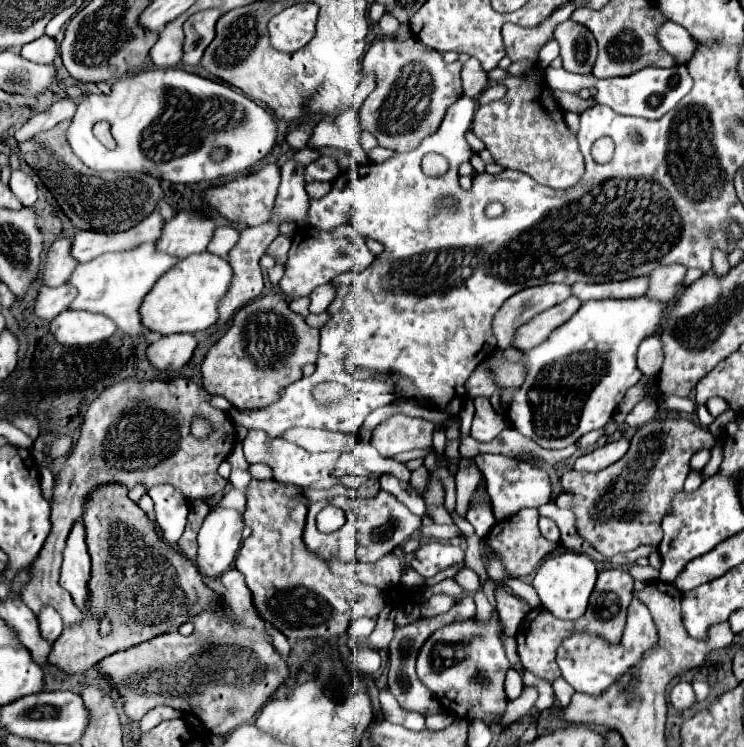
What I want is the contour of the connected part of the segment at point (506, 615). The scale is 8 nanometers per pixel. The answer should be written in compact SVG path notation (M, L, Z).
M495 581L495 584L497 588L496 610L504 626L504 634L515 637L516 632L518 632L522 624L522 618L530 612L530 606L516 596L508 594L508 592L504 590L505 584L503 582Z

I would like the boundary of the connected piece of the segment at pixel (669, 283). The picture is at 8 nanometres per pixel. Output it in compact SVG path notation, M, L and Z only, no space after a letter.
M672 264L672 266L660 266L650 272L650 284L648 284L648 296L650 300L670 302L680 290L682 290L682 278L686 274L684 266Z

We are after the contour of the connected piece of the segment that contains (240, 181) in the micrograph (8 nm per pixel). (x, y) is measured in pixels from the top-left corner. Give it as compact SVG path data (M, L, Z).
M266 164L262 170L236 178L224 186L214 186L204 190L202 200L212 206L214 210L220 212L220 216L224 216L226 220L234 222L234 224L242 224L242 226L258 226L270 220L270 212L274 206L274 198L278 194L278 186L280 186L280 168L276 164Z

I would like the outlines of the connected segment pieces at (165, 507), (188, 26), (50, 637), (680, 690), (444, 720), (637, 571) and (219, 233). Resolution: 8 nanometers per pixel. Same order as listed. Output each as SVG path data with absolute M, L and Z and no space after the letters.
M156 484L148 490L148 496L154 500L156 522L162 528L162 538L174 546L186 526L188 516L188 500L180 490L170 488L170 484Z
M202 10L202 12L192 14L184 22L184 36L186 36L184 50L182 50L184 64L188 64L188 66L200 64L204 50L214 40L214 26L220 16L222 16L220 10Z
M44 606L42 608L42 618L40 618L40 632L42 636L52 644L64 630L64 622L60 618L60 614L52 608L52 606Z
M678 682L670 692L670 702L676 710L686 710L696 702L696 694L690 682Z
M434 714L426 718L426 726L428 730L444 730L454 718L450 714Z
M638 564L630 566L630 574L636 580L640 580L640 582L654 582L660 576L660 572L656 568L652 568L652 566L638 566Z
M220 226L220 228L216 228L216 232L212 234L212 240L210 240L206 252L226 258L228 250L230 250L232 244L236 244L236 242L238 242L238 230L232 228L232 226Z

